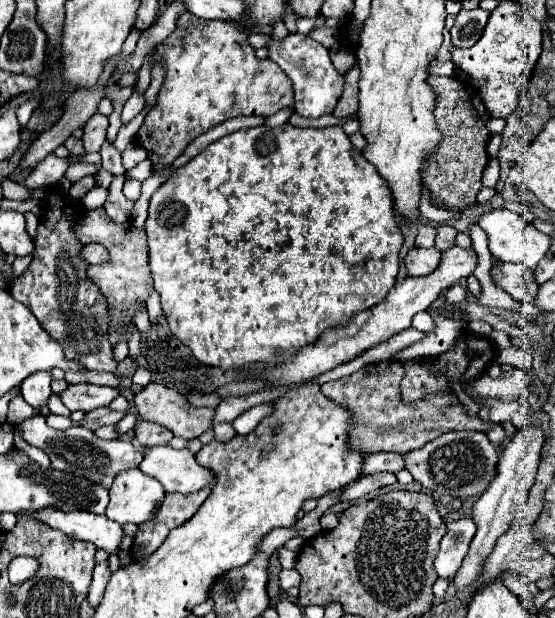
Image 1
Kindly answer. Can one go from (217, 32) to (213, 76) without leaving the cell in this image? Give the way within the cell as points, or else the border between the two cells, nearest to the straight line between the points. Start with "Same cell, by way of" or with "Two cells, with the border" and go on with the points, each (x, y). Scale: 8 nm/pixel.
Same cell, by way of (213, 54)

